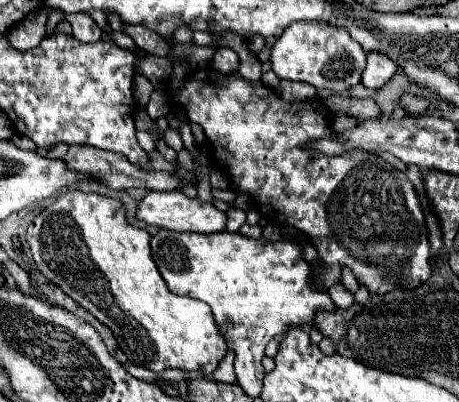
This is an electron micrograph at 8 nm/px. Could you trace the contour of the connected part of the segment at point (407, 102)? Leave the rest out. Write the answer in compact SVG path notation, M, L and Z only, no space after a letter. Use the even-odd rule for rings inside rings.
M406 94L406 96L402 98L402 104L404 104L404 108L406 108L410 114L418 114L418 112L422 112L422 110L426 110L426 108L430 106L428 100L420 100L420 98L414 98L414 96L410 96L410 94Z

